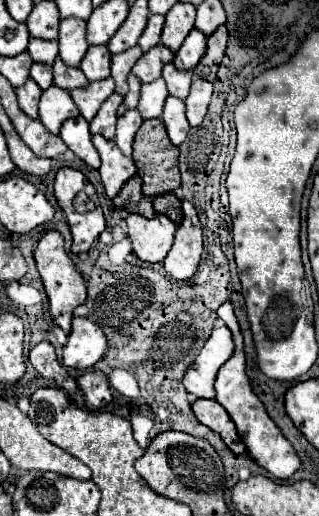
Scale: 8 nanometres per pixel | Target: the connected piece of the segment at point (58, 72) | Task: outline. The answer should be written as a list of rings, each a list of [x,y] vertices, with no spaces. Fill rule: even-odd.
[[[60,58],[54,60],[52,68],[54,68],[54,86],[58,86],[66,92],[88,84],[88,78],[84,76],[84,72],[80,72],[80,68],[68,68],[68,66],[64,66],[64,62]]]

